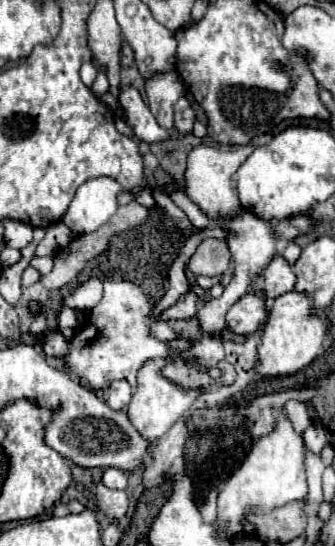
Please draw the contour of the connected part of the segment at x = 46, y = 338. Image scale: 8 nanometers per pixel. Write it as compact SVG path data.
M49 330L49 332L41 334L39 344L48 356L65 356L65 352L67 352L67 340L55 330Z

